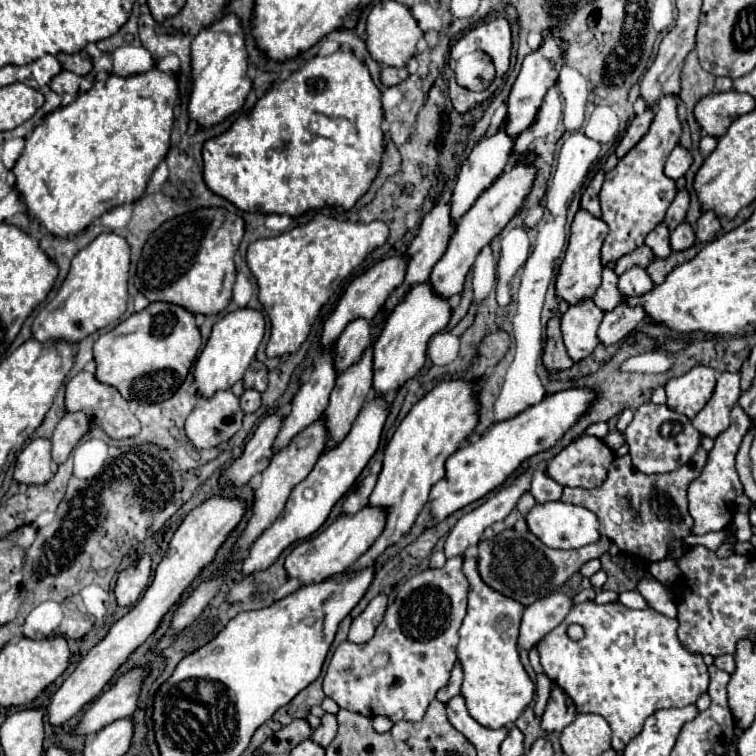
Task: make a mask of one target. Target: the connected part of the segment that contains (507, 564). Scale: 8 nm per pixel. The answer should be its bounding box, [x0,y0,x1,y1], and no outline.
[478,530,612,606]

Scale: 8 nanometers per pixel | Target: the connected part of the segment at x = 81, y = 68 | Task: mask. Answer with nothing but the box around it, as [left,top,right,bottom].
[56,50,92,76]

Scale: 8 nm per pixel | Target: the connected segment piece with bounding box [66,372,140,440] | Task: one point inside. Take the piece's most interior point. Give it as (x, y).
(103, 404)

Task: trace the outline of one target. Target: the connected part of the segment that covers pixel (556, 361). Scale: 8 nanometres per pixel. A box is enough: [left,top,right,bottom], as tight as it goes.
[544,318,574,372]

